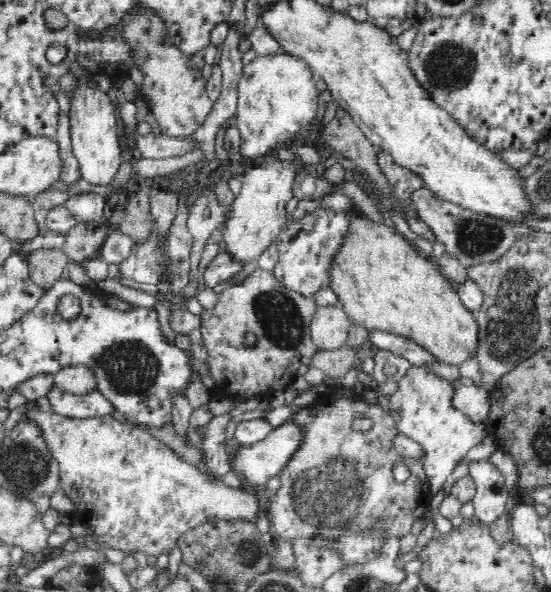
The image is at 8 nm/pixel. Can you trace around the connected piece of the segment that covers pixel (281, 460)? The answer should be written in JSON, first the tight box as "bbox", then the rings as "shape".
{"bbox":[231,421,307,486],"shape":[[[295,421],[284,423],[281,427],[271,430],[264,441],[257,443],[253,448],[241,447],[236,451],[235,463],[231,465],[231,469],[235,469],[237,475],[243,475],[252,486],[265,484],[271,477],[281,476],[287,464],[304,447],[307,438],[307,427]]]}

